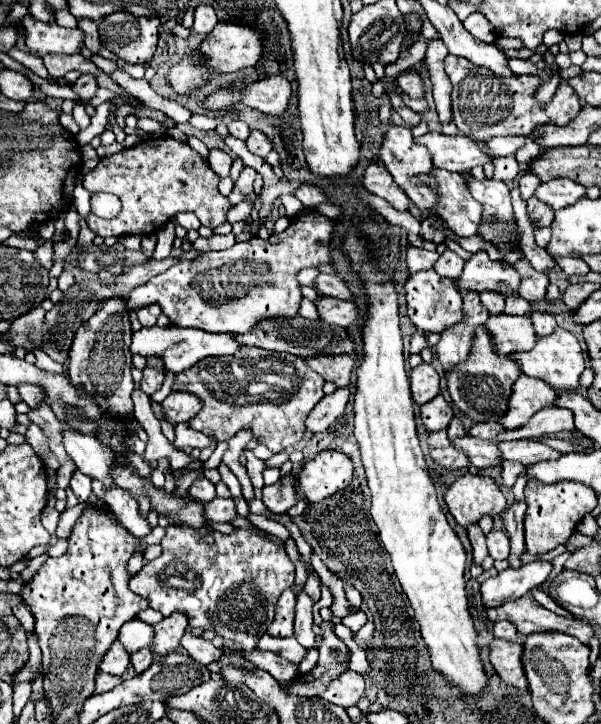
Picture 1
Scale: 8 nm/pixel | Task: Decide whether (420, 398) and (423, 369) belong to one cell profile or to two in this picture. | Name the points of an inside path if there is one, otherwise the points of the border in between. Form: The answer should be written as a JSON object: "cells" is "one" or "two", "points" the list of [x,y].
{"cells":"one","points":[[425,384]]}

